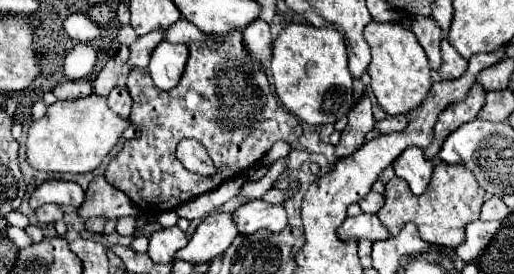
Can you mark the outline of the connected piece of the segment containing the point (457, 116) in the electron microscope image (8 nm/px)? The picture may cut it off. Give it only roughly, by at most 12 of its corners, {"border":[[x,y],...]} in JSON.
{"border":[[482,84],[470,88],[462,102],[440,114],[434,140],[424,150],[428,160],[440,152],[444,138],[478,116],[486,92]]}

